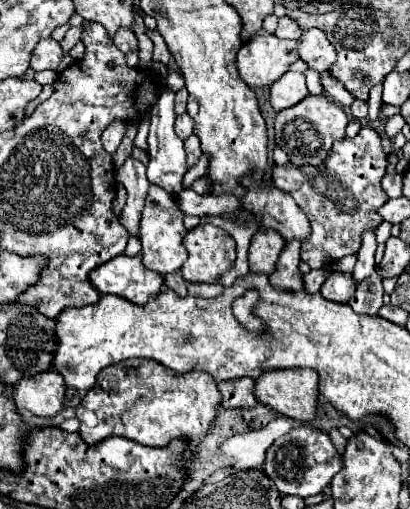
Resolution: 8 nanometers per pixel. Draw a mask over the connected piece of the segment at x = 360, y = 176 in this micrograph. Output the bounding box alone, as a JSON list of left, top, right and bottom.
[273,125,387,269]

